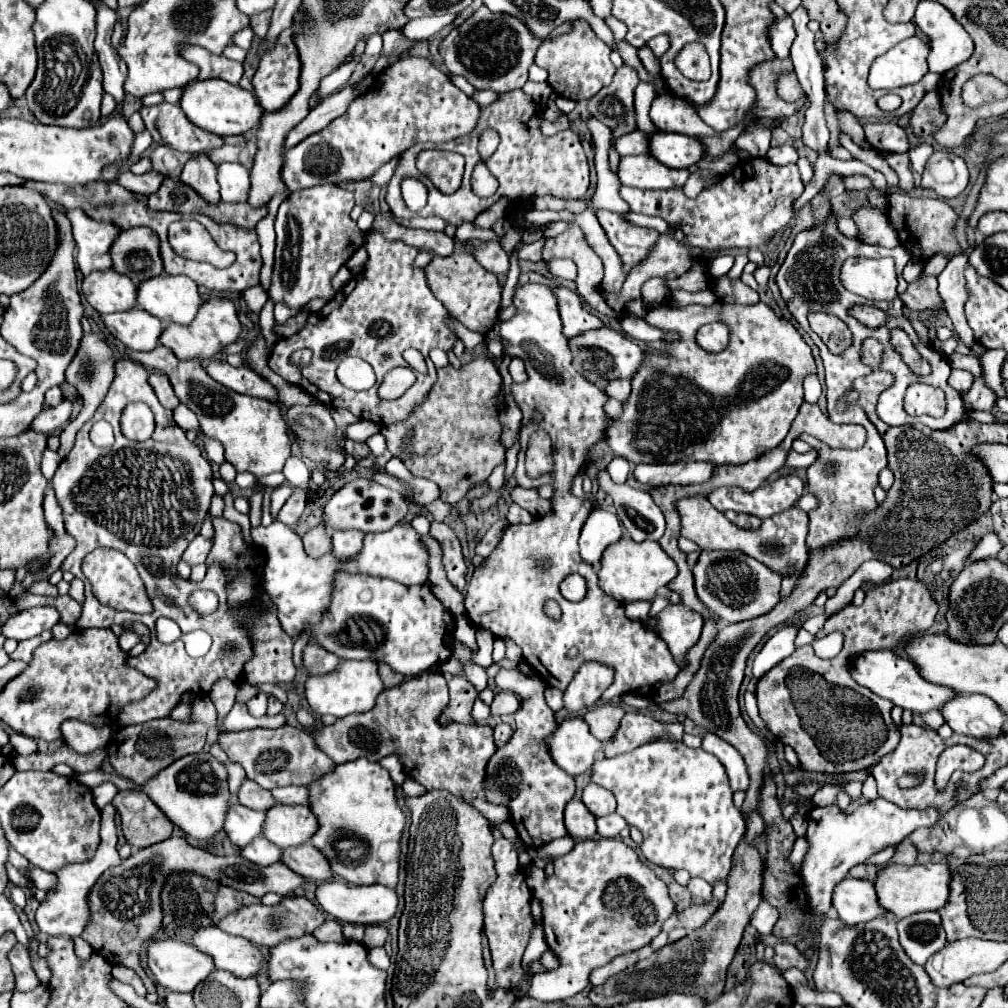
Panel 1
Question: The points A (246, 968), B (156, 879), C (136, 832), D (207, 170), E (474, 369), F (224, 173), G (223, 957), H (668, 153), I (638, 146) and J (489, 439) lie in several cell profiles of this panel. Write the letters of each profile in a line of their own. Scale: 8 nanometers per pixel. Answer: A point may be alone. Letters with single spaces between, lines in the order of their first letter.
A G
B
C
D
E J
F
H
I

